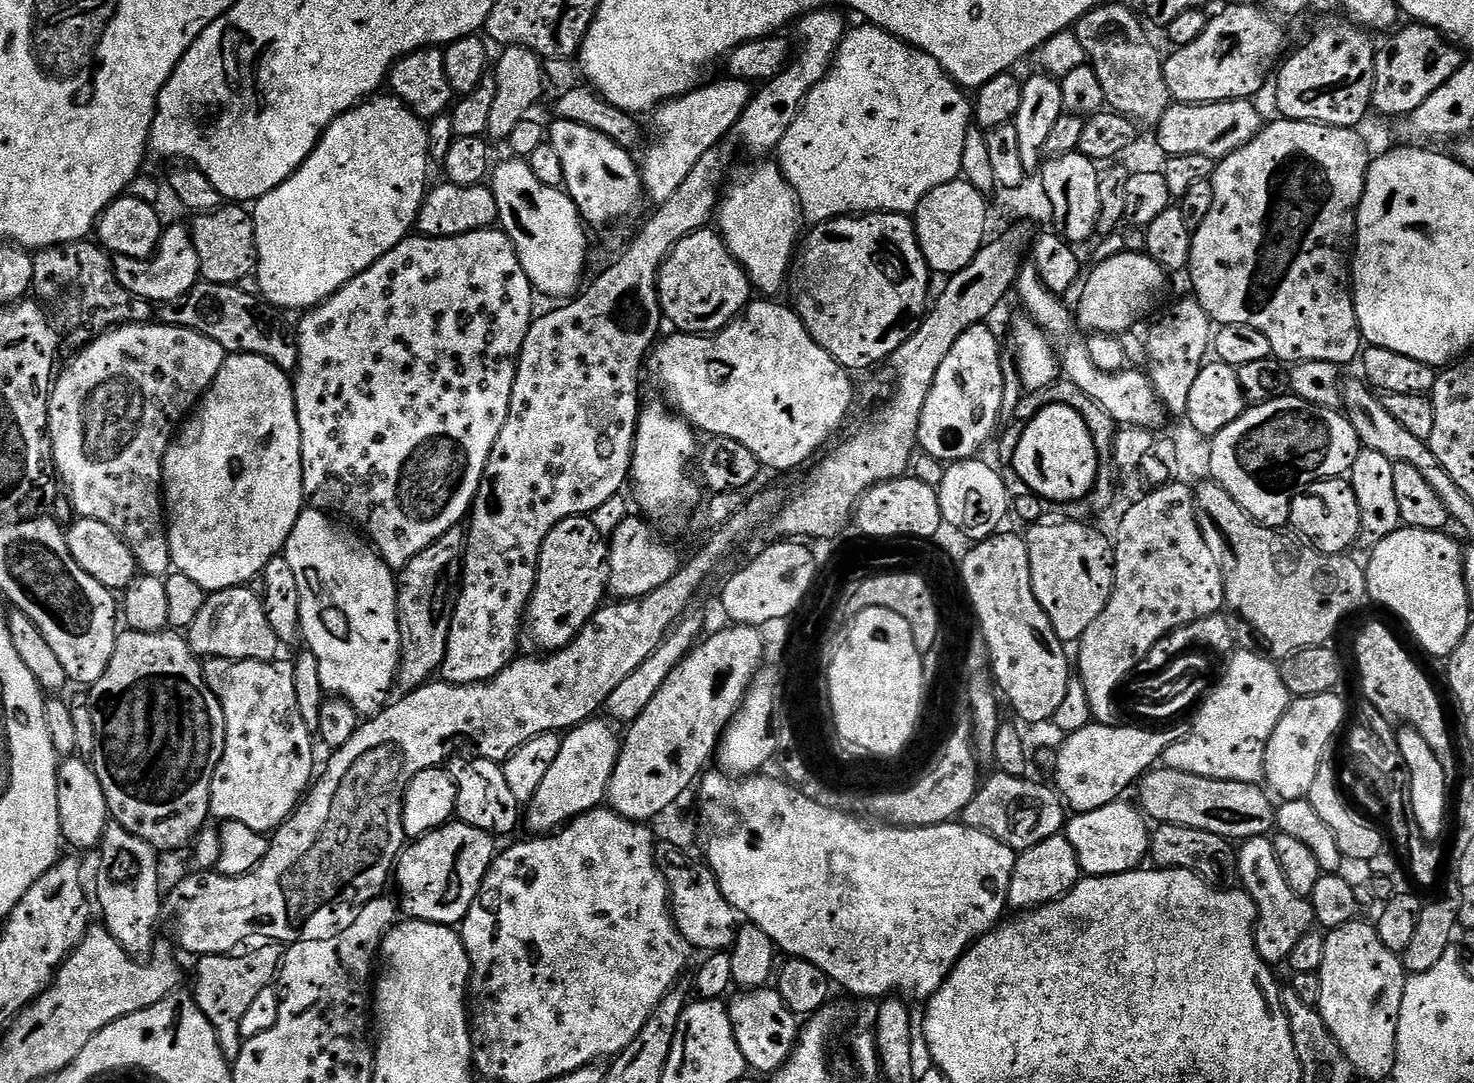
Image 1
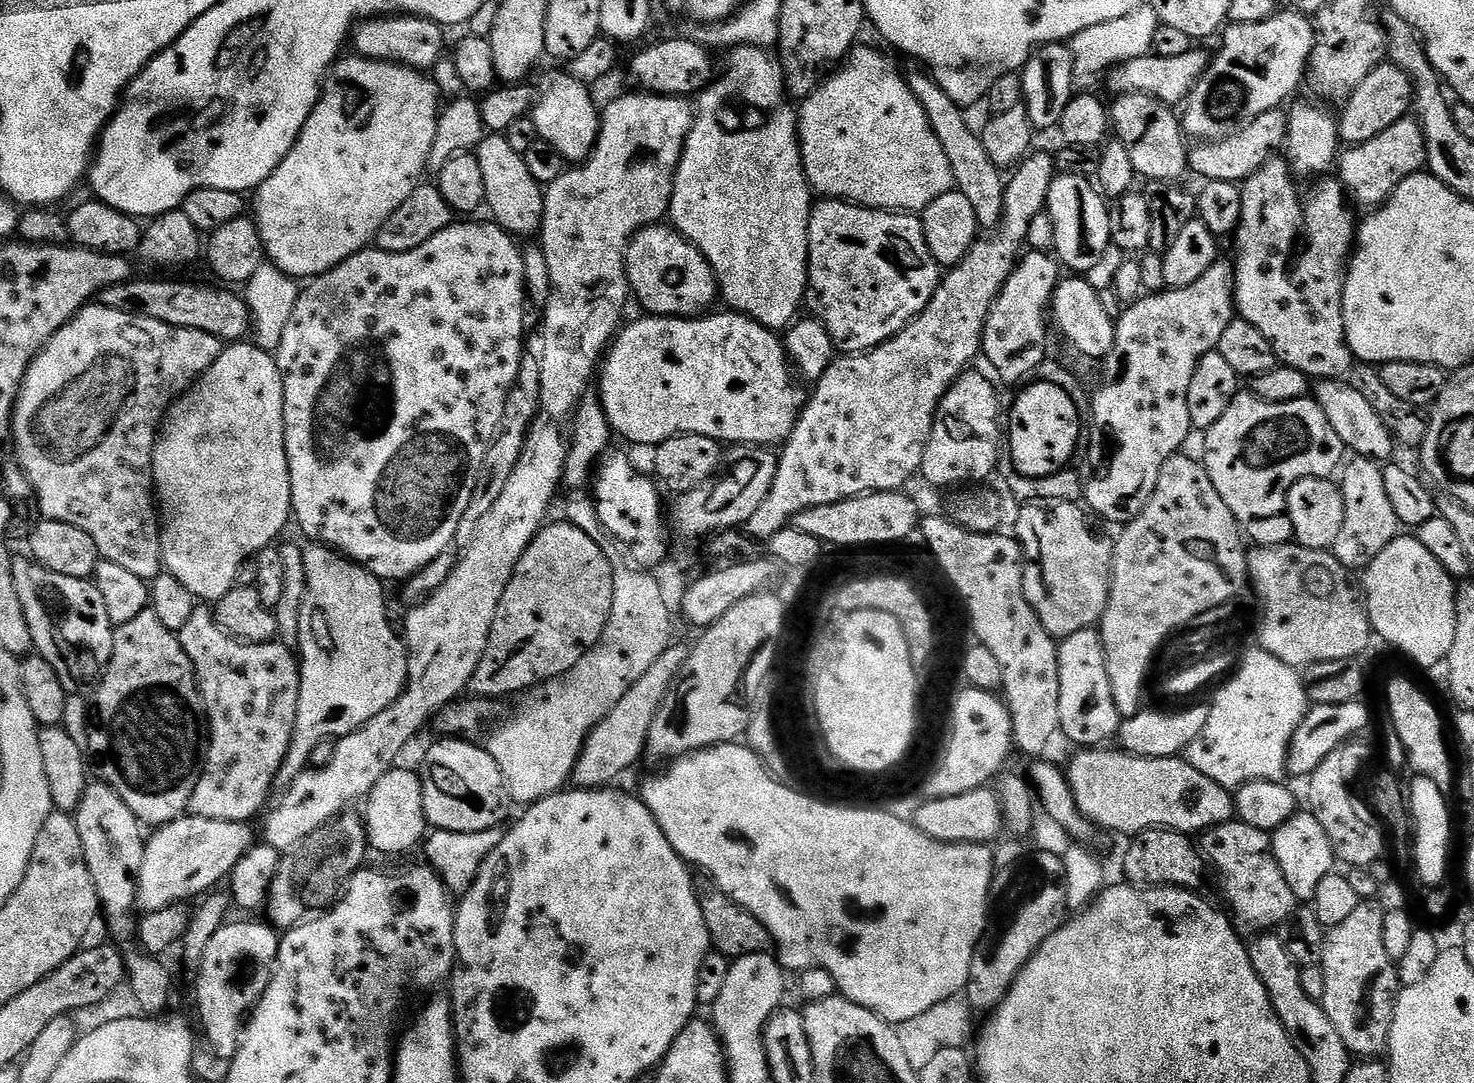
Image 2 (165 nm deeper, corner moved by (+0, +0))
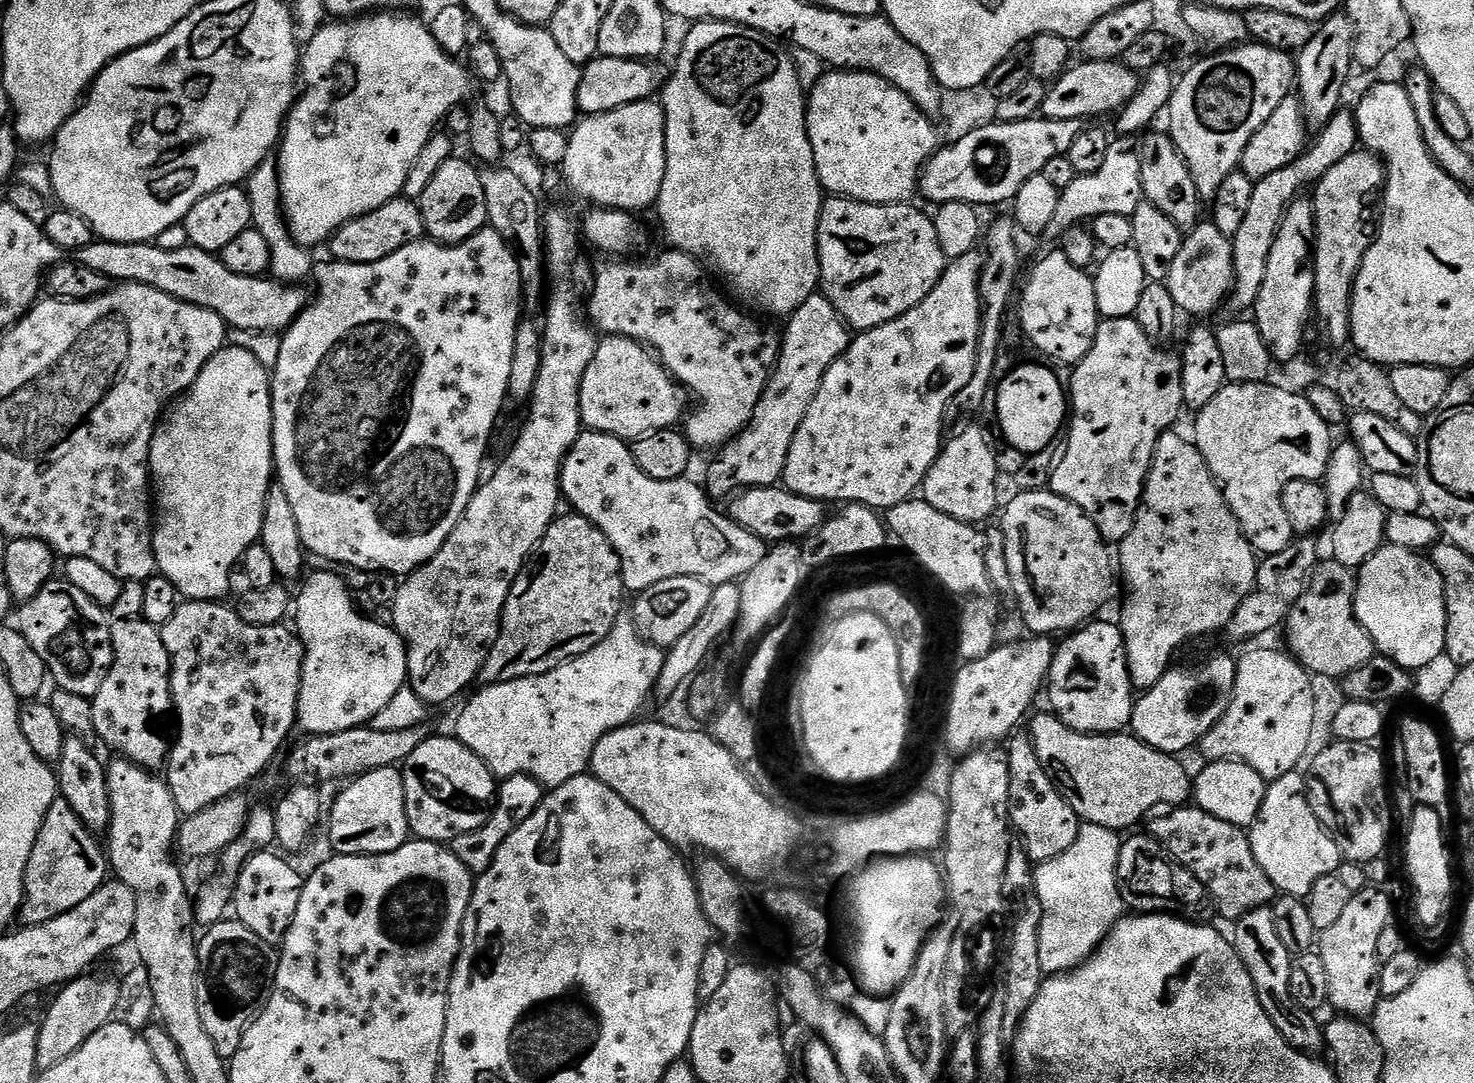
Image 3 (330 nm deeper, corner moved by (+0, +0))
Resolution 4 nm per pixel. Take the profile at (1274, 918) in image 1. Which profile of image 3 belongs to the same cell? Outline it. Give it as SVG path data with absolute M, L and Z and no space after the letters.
M1176 806L1161 811L1147 824L1147 835L1155 838L1172 859L1202 882L1207 899L1216 903L1217 910L1229 922L1241 920L1250 910L1267 908L1277 899L1276 888L1266 878L1266 870L1258 866L1249 833L1243 827L1224 822L1197 806Z

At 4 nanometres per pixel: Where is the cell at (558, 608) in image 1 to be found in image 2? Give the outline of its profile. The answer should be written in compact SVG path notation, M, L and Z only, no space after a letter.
M549 523L541 528L516 563L514 574L494 610L486 650L468 683L467 691L473 697L491 701L495 701L496 696L515 697L549 680L564 677L589 648L600 641L606 630L610 606L614 602L613 561L606 558L604 550L594 542L594 538L590 538L590 534L582 534L582 530L573 524L559 523Z

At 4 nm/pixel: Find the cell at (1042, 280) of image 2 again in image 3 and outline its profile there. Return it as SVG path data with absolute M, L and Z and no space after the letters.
M1117 137L1109 143L1106 159L1097 171L1090 175L1078 174L1074 182L1070 182L1070 186L1061 189L1057 209L1044 231L1043 241L1057 243L1076 225L1091 221L1102 214L1132 216L1142 200L1139 145L1133 137Z

